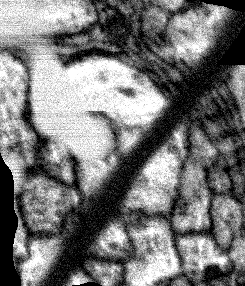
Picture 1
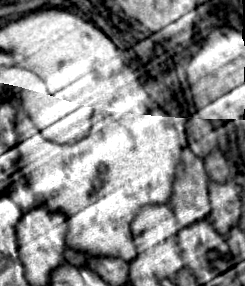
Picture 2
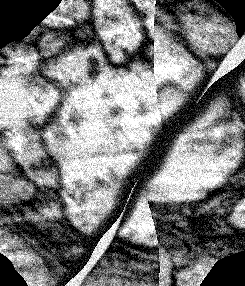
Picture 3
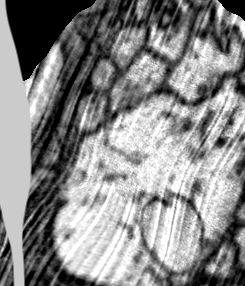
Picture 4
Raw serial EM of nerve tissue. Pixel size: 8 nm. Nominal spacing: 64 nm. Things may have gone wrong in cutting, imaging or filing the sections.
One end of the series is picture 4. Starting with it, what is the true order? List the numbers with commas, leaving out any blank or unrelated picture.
4, 2, 3, 1

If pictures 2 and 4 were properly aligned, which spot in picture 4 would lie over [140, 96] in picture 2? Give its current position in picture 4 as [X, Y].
[84, 146]

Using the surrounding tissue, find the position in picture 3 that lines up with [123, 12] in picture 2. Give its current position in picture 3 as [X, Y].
[141, 279]

